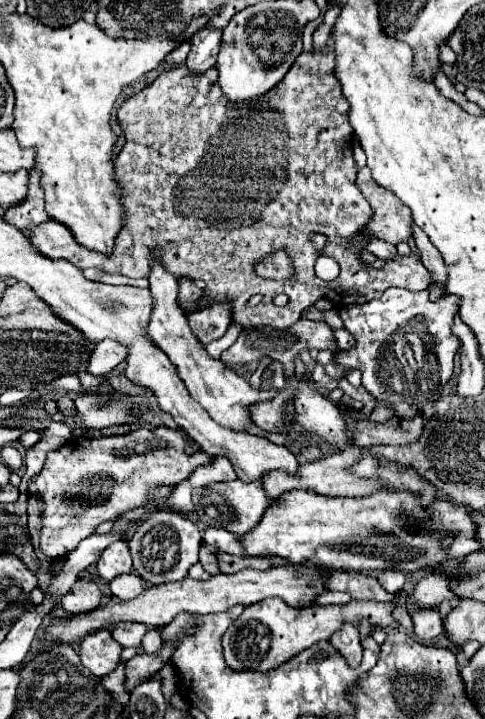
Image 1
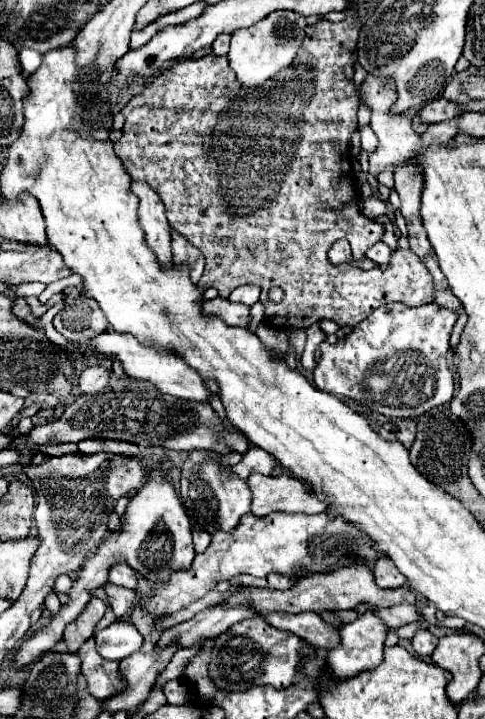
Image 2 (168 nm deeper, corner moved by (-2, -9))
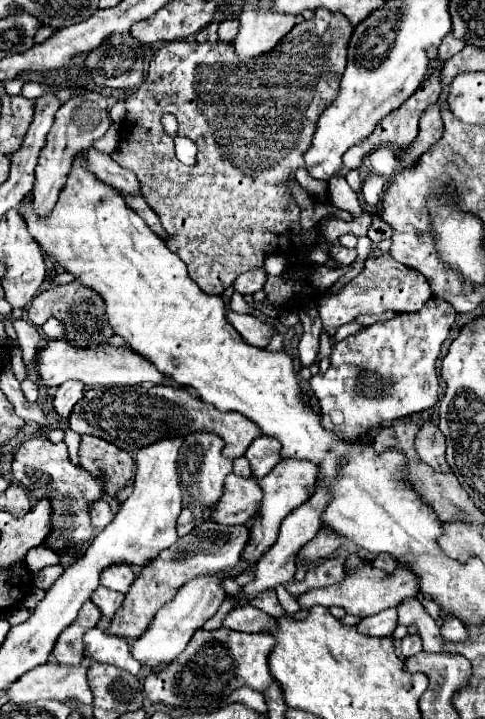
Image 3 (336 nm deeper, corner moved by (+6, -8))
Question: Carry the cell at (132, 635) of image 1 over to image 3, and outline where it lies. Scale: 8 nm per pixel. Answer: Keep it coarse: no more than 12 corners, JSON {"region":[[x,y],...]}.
{"region":[[99,626],[85,632],[85,658],[129,674],[141,668],[129,640]]}

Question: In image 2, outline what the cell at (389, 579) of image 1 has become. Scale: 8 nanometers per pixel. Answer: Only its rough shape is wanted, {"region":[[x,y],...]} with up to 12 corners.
{"region":[[385,557],[377,559],[373,575],[379,587],[405,585],[403,575]]}

